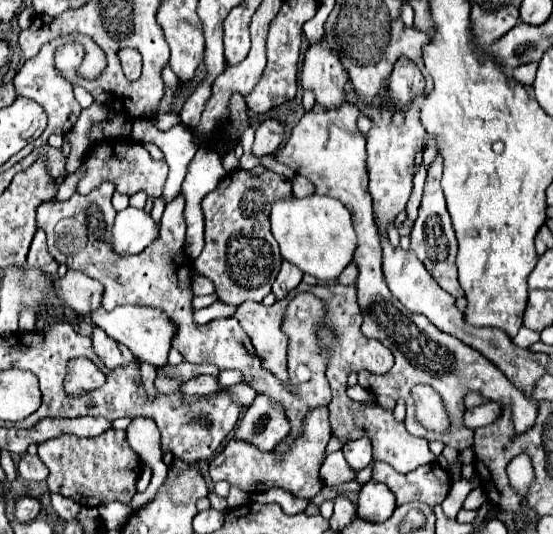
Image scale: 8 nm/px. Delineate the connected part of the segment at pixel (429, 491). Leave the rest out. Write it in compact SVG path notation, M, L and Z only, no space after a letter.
M374 461L372 481L388 485L396 495L398 505L422 501L428 507L436 507L444 501L451 487L448 470L442 469L436 461L422 465L406 475L392 469L386 461Z

